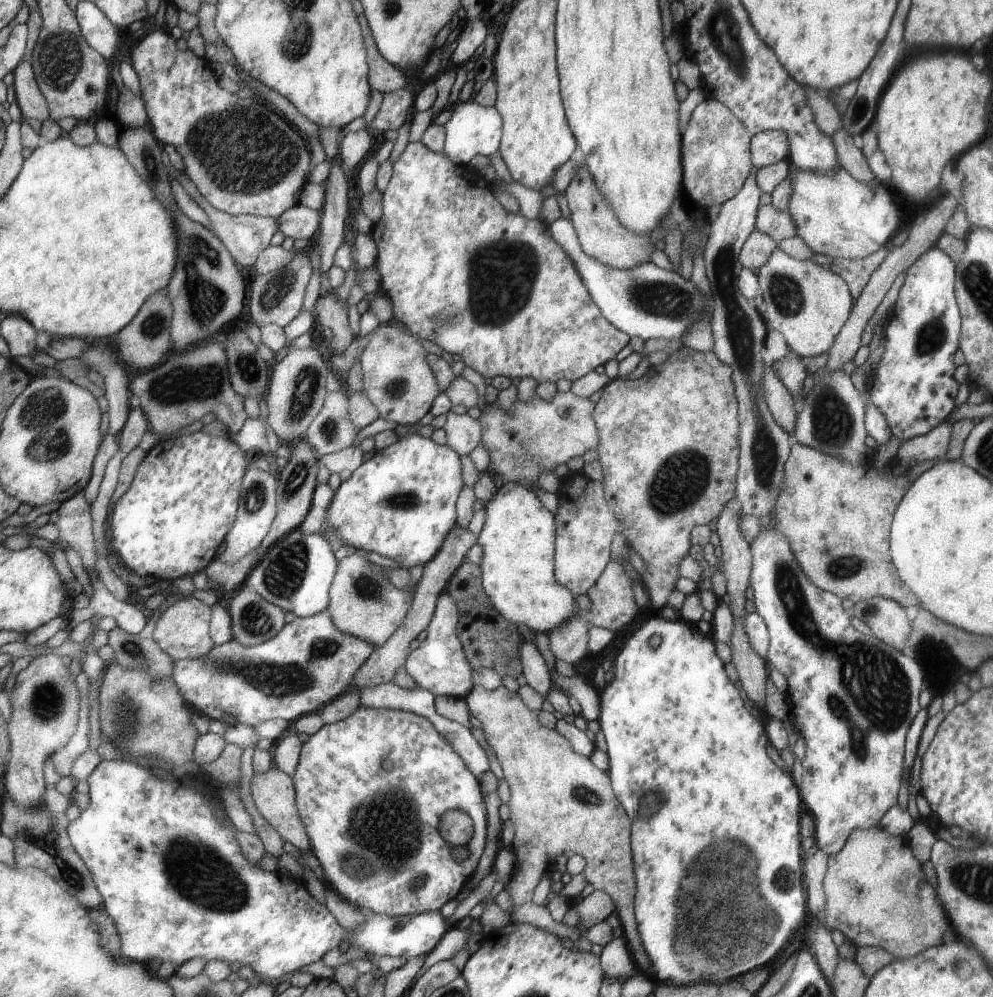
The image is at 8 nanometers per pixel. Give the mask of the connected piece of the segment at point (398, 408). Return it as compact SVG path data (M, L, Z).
M396 324L373 331L372 338L368 340L370 344L366 344L360 356L362 388L368 400L380 412L380 417L399 425L412 426L429 413L434 399L441 392L437 375L426 358L429 353L414 334L398 328Z

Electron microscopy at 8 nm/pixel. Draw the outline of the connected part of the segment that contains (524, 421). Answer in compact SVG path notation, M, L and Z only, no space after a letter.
M559 392L554 400L546 402L538 395L530 402L516 402L510 406L510 412L491 403L478 422L482 426L482 446L490 455L489 472L502 476L502 482L518 482L530 486L538 481L542 472L553 472L558 464L564 464L572 458L581 457L586 450L594 450L600 441L593 413L596 404L588 397L579 397L568 392Z

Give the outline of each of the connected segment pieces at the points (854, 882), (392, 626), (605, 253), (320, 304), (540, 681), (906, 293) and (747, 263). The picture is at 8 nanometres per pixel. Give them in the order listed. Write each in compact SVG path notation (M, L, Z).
M882 826L866 830L854 828L848 844L840 853L828 857L828 868L824 879L826 904L822 911L825 926L841 930L844 938L857 947L880 947L893 954L896 959L905 959L929 949L942 946L942 936L948 928L944 910L936 902L934 890L924 878L920 862L916 860L905 835L893 835Z
M359 551L338 562L340 564L330 589L331 601L328 608L333 622L338 630L354 635L354 638L361 638L374 648L384 646L409 616L412 596L394 586L389 569L372 563Z
M583 165L580 166L580 170L564 191L573 226L577 230L577 236L585 253L592 256L592 258L600 259L602 263L608 264L608 266L620 268L620 270L628 270L628 268L634 268L642 262L650 261L650 255L655 250L655 246L650 244L650 236L626 230L620 224L616 212L604 200L604 196L602 196L594 182L591 172Z
M321 291L315 303L314 315L319 323L332 330L330 346L333 354L342 354L356 335L349 323L349 309L340 303L334 292Z
M525 640L525 644L521 646L521 665L524 667L524 673L528 686L531 686L546 699L548 692L554 688L550 680L548 665L536 644Z
M929 248L906 270L904 284L886 320L886 346L868 394L901 443L936 429L954 410L958 384L952 376L956 366L950 358L958 351L960 338L956 288L957 263L940 248Z
M755 228L752 236L741 249L740 264L744 268L757 272L768 262L770 255L776 248L779 248L779 242L774 242L768 234Z

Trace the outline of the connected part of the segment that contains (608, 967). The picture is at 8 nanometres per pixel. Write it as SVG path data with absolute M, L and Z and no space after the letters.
M624 936L612 938L604 946L600 958L608 978L620 978L622 976L626 979L639 971Z

